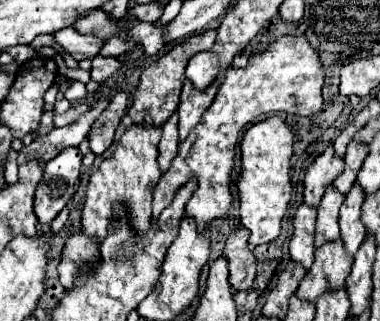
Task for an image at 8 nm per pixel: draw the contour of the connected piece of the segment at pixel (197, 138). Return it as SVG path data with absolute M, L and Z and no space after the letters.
M277 37L267 45L265 51L249 57L247 67L227 69L225 79L219 85L213 103L209 105L209 111L201 115L201 123L197 123L187 139L179 143L179 153L173 159L173 165L155 185L153 219L157 219L159 211L173 201L177 187L181 187L191 175L197 175L199 185L187 203L187 215L195 219L199 231L203 231L213 219L223 217L233 203L231 173L235 165L235 147L249 125L275 113L293 113L303 117L317 113L323 105L321 87L323 65L319 61L319 53L305 37Z

